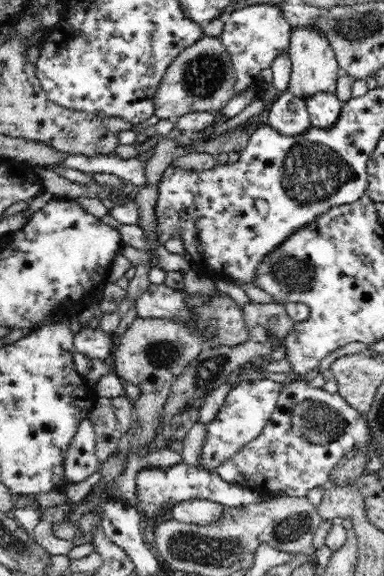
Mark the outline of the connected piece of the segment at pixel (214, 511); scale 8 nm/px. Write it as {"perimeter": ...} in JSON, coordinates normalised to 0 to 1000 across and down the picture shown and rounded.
{"perimeter":[[[487,868],[461,875],[440,891],[443,898],[479,908],[536,911],[573,901],[586,891],[586,878],[552,870]]]}

